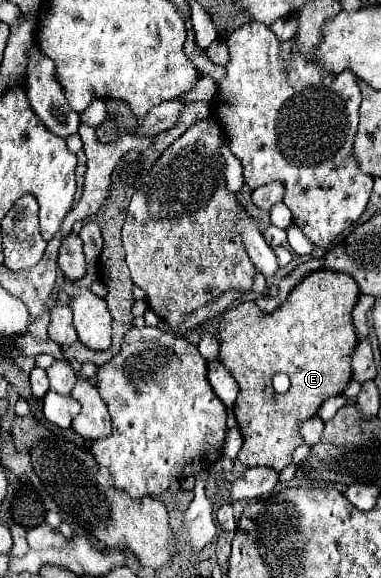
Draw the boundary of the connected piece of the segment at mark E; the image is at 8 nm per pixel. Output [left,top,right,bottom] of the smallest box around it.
[219,269,359,471]

